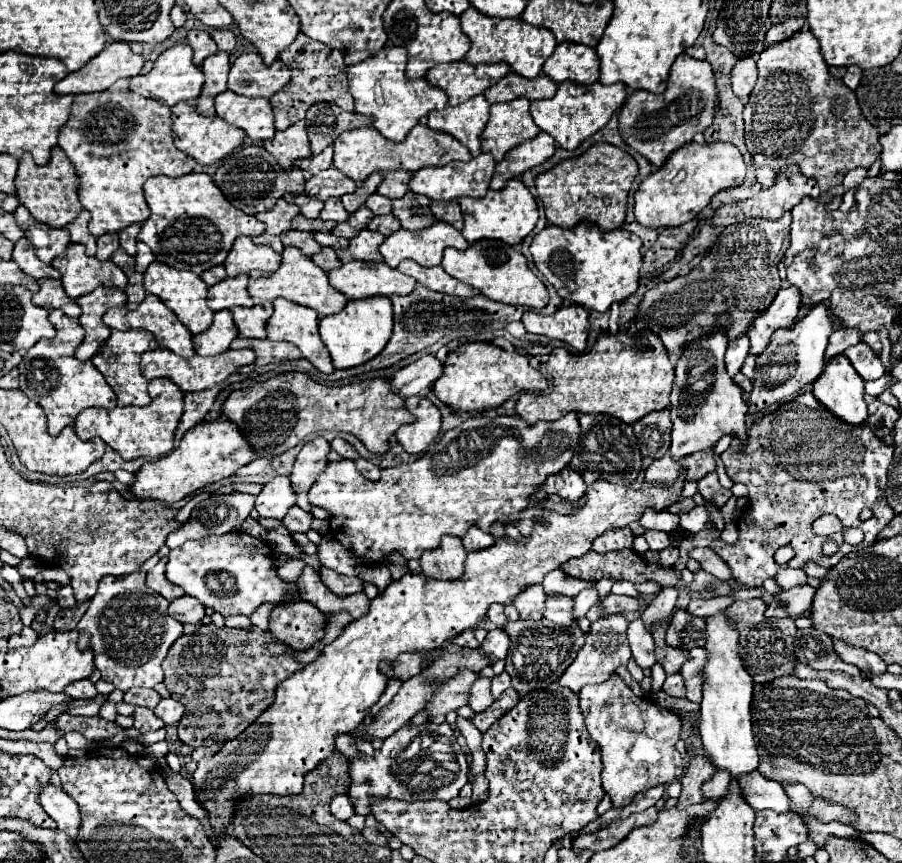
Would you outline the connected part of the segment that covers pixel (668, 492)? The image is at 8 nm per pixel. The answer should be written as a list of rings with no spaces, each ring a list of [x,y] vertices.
[[[681,473],[667,489],[661,485],[649,485],[647,481],[641,481],[639,489],[631,489],[631,485],[613,485],[605,481],[593,481],[585,495],[579,499],[583,505],[573,509],[573,513],[557,513],[557,511],[545,511],[539,521],[533,521],[533,533],[529,537],[521,537],[519,541],[511,537],[497,539],[495,545],[489,549],[481,549],[477,553],[467,553],[465,561],[465,573],[457,581],[437,581],[431,577],[425,577],[423,573],[405,573],[399,581],[393,581],[385,587],[371,603],[369,611],[345,625],[343,633],[329,645],[323,647],[317,661],[305,665],[305,669],[297,671],[293,677],[285,679],[275,689],[275,701],[245,729],[239,737],[225,743],[221,751],[211,757],[199,761],[197,771],[193,773],[193,785],[197,793],[197,801],[209,811],[211,825],[215,827],[215,833],[225,833],[227,825],[231,823],[231,815],[235,809],[235,801],[249,793],[275,793],[275,795],[291,795],[301,793],[303,789],[303,775],[311,769],[315,769],[323,759],[331,757],[335,751],[333,737],[337,733],[349,733],[353,731],[365,717],[365,711],[371,709],[379,697],[383,695],[389,677],[381,673],[379,663],[381,661],[395,661],[399,653],[403,651],[421,651],[427,653],[431,649],[439,649],[443,641],[459,635],[465,629],[475,629],[479,621],[485,617],[491,603],[507,605],[513,601],[513,597],[525,587],[533,583],[541,583],[545,573],[559,569],[561,563],[569,561],[571,557],[581,557],[591,549],[591,543],[595,537],[603,535],[611,527],[627,527],[631,521],[641,519],[645,509],[667,509],[669,505],[677,503],[681,497],[681,489],[685,483],[685,473]]]

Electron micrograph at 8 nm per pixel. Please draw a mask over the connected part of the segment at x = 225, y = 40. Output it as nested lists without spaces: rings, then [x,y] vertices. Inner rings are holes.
[[[215,29],[215,31],[211,33],[211,37],[215,39],[219,51],[231,53],[231,51],[235,49],[235,35],[233,35],[233,31],[229,31],[229,29]]]

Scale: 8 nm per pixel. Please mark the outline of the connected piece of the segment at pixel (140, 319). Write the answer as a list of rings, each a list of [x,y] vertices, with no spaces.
[[[147,295],[135,311],[129,311],[125,307],[109,309],[103,321],[107,327],[119,331],[147,329],[155,335],[159,347],[171,349],[183,359],[191,359],[195,355],[189,329],[185,329],[185,325],[177,321],[177,315],[161,299],[153,295]]]

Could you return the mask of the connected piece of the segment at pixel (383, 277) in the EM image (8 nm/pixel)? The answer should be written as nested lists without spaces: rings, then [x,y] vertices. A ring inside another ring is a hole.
[[[367,261],[343,263],[339,269],[329,271],[329,283],[349,299],[361,299],[371,295],[409,295],[417,281],[385,265],[369,265]]]

